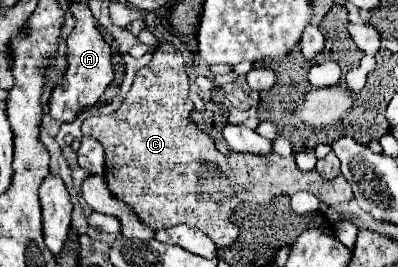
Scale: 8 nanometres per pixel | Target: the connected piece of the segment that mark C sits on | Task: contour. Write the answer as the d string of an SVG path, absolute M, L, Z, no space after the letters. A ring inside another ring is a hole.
M160 43L150 63L136 73L122 107L104 117L88 117L82 123L82 133L104 145L108 189L132 205L144 223L156 231L184 223L206 233L218 249L224 249L240 235L232 215L246 201L268 203L276 195L292 195L296 191L310 191L326 205L354 198L344 175L326 181L314 169L302 173L296 169L294 157L280 157L278 153L220 153L214 141L192 125L190 113L194 103L188 95L184 67L182 53L170 43Z

